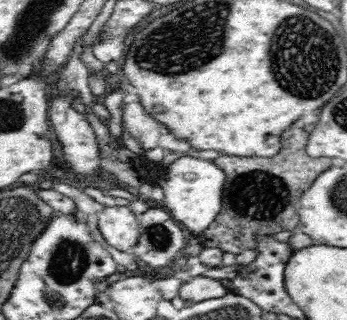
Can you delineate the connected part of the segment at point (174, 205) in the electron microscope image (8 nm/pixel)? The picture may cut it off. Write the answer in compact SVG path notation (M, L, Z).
M189 154L175 157L166 168L161 187L165 192L164 208L173 215L173 219L181 221L192 238L200 235L212 225L222 204L222 191L225 183L225 173L209 160L195 158Z

